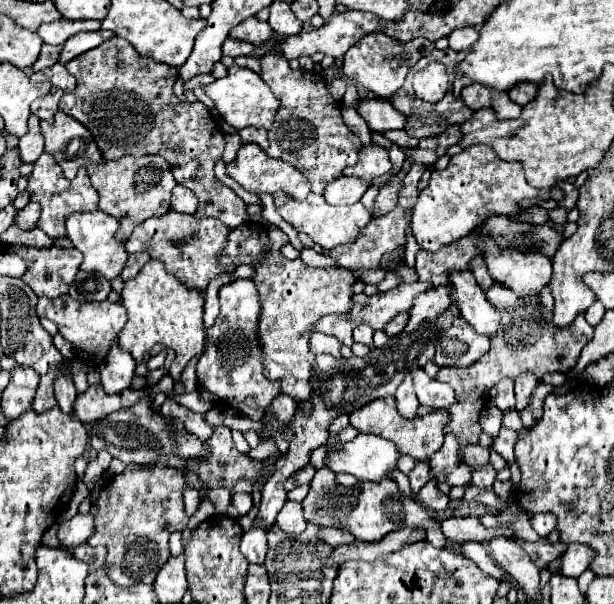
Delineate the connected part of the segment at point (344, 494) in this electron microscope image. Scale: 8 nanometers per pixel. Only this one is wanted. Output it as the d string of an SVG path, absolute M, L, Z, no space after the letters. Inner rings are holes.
M321 467L313 481L311 481L311 489L309 495L303 499L303 511L305 511L305 519L313 521L317 525L323 527L347 527L349 533L353 533L357 539L361 541L379 541L381 537L385 537L391 531L399 531L405 527L419 527L427 531L427 541L437 548L443 548L447 539L441 533L439 523L429 517L427 509L423 505L419 505L417 501L401 495L397 483L393 479L389 481L381 481L381 483L357 483L355 487L343 487L335 481L333 471L327 467Z

